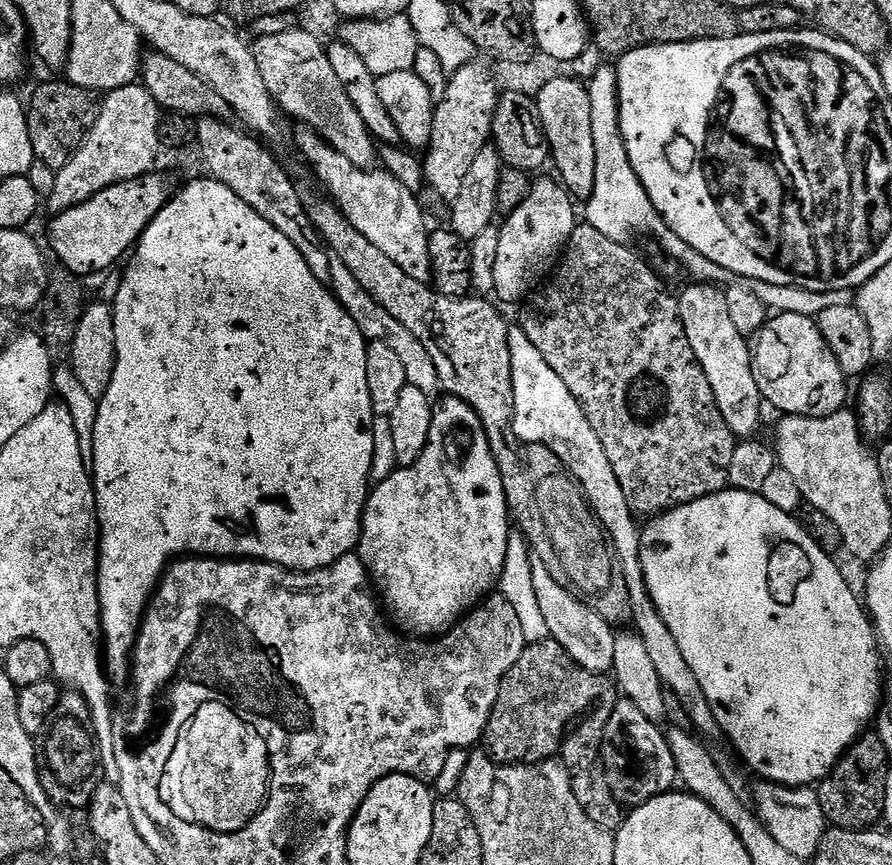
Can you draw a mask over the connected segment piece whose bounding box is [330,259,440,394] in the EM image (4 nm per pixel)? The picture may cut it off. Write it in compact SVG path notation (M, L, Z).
M332 260L330 287L336 296L336 301L346 310L346 314L350 314L350 318L358 322L358 330L362 330L365 340L369 342L381 340L386 342L386 346L390 346L390 350L394 350L394 354L402 361L402 367L406 369L406 378L410 386L418 386L418 390L429 394L435 393L434 390L440 388L438 370L434 370L434 362L431 361L429 352L422 347L422 342L418 342L418 338L414 338L414 334L410 334L410 330L406 330L402 322L396 321L387 310L382 310L382 306L378 306L378 302L374 302L374 298L370 298L366 290L362 290L358 278L354 278L350 270L346 270L341 260Z

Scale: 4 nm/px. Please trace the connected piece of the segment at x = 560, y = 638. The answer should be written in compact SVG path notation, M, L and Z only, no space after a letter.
M533 559L532 577L534 595L538 597L538 610L542 610L542 618L546 618L549 637L557 640L562 650L566 650L566 654L570 654L570 658L578 662L578 666L591 672L611 673L616 641L615 633L612 632L613 625L598 615L591 603L585 602L576 593L558 586L558 582L550 578L550 570L546 570L546 566L542 566L538 559Z

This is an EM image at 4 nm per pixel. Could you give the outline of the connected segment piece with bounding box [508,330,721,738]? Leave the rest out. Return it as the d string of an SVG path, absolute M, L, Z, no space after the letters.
M523 330L513 331L509 335L508 349L514 386L514 406L510 412L513 434L522 444L541 444L549 448L563 462L569 476L579 484L584 499L604 527L610 541L614 560L618 565L619 579L620 576L624 579L624 588L628 591L626 603L632 611L631 623L636 623L634 631L642 638L642 646L646 646L646 655L649 656L654 670L658 670L658 678L665 689L673 691L675 697L682 702L693 729L701 737L719 737L721 730L714 718L714 712L710 710L706 694L702 694L702 686L698 686L694 670L690 670L678 642L674 642L674 634L670 634L670 626L662 622L662 614L658 614L650 598L640 561L642 528L639 523L636 525L637 517L626 502L626 494L622 494L622 486L618 486L618 478L614 475L610 460L606 458L606 450L602 450L602 442L594 426L590 426L586 414L580 409L580 403L574 398L574 394L570 394L566 382L562 382L562 378L558 378L558 374L550 370L550 362L542 358L538 346L534 346L534 342L526 338Z

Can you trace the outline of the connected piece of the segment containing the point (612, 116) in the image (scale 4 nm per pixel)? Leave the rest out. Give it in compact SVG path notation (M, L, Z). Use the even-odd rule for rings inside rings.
M610 64L598 67L594 76L587 81L586 87L590 98L590 126L595 166L593 189L585 201L586 210L584 212L583 209L582 212L585 223L594 226L600 234L605 234L611 241L620 243L625 241L624 236L634 236L637 232L651 235L654 239L660 240L665 252L674 260L679 260L682 266L687 264L688 256L684 258L684 252L689 252L691 248L686 246L678 234L674 234L666 226L665 220L650 202L649 195L641 187L640 179L630 166L625 142L621 138L619 92L615 67Z

